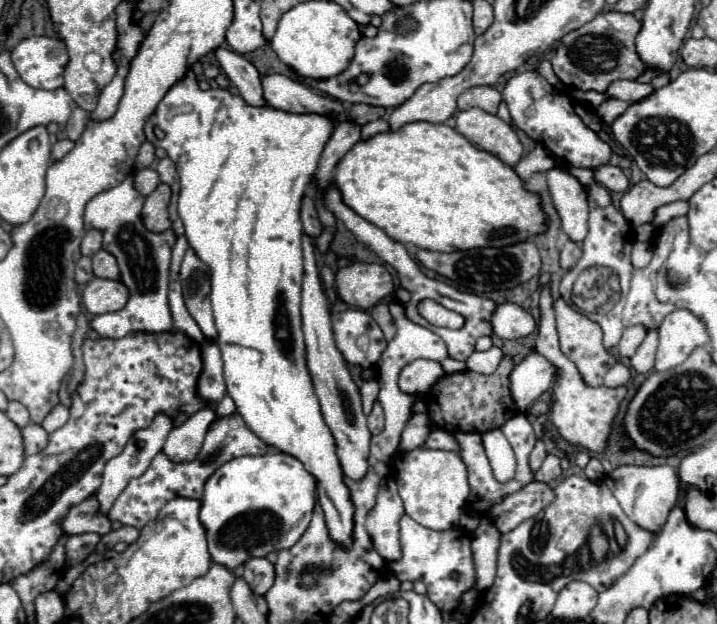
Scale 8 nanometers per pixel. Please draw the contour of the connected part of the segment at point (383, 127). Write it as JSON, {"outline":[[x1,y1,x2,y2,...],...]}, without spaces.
{"outline":[[377,119,377,121,371,121,371,123,363,125,361,137,363,137,363,139,369,139,369,137,373,137,373,135,377,135,377,133,387,131,387,129,389,129,389,123,387,123,385,119]]}

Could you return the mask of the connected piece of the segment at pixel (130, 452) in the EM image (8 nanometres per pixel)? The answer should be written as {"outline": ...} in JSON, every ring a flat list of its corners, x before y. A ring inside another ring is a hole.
{"outline":[[163,413,155,415,153,423,151,423,149,427,145,427,145,429,135,431,135,433,131,435,129,443,125,445,123,453,117,455,117,457,113,457,113,459,105,465,105,471,103,471,103,483,101,483,99,491,97,491,99,513,107,515,109,509,111,509,111,505,113,505,113,501,115,501,115,499,119,497,119,493,125,489,125,485,129,483,129,479,139,477,141,473,145,473,145,469,149,467,151,459,163,449,163,443,165,443,165,439,167,439,167,435,169,435,171,429,173,429,173,419,171,419,169,415,163,415]]}

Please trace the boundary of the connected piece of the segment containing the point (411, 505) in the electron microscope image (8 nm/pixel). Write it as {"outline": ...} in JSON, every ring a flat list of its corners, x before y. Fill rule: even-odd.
{"outline":[[427,447,413,449,403,455,397,463,395,471,399,495,405,505,405,513,415,519,419,525,445,531,455,529,459,525,461,511,469,497,469,483,467,483,467,469,459,453,453,451,433,451]]}

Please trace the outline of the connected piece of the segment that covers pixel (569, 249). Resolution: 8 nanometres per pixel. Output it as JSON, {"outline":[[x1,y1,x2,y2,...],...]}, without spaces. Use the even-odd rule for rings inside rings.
{"outline":[[567,241,561,249,561,267,567,267,567,269,573,267,579,261,579,257,581,257,581,247,573,241]]}

